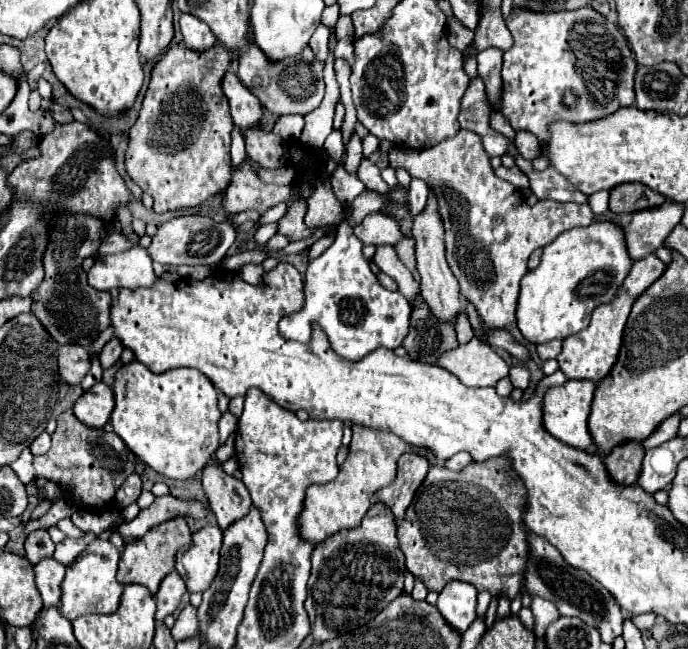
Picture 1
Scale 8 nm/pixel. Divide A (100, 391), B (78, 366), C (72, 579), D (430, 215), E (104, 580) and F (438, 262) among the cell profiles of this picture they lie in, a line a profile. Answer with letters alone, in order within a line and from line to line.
A
B
C E
D F

